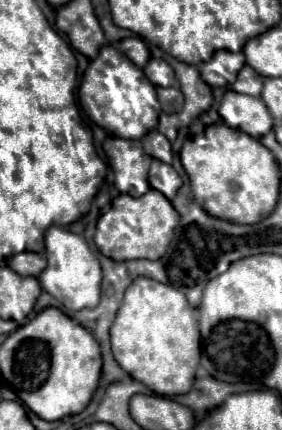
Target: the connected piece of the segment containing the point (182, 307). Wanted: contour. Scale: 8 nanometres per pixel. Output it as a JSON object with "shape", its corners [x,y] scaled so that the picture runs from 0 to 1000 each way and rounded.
{"shape":[[[482,644],[440,681],[390,788],[418,849],[532,909],[589,923],[674,909],[709,840],[709,774],[702,747],[631,672],[525,644]]]}

